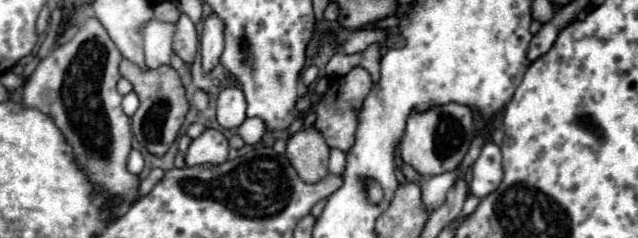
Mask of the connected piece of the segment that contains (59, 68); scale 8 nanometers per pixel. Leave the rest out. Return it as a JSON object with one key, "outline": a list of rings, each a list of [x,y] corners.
{"outline":[[[85,19],[85,23],[75,31],[75,35],[55,47],[31,73],[31,77],[23,83],[23,107],[35,107],[47,113],[53,123],[63,133],[65,141],[71,145],[77,167],[85,173],[85,177],[95,185],[97,193],[105,193],[111,197],[121,197],[127,203],[135,203],[139,199],[139,183],[141,179],[127,171],[127,157],[131,151],[131,123],[129,117],[121,109],[121,95],[115,85],[121,79],[119,63],[123,55],[107,35],[105,27],[97,19]]]}

